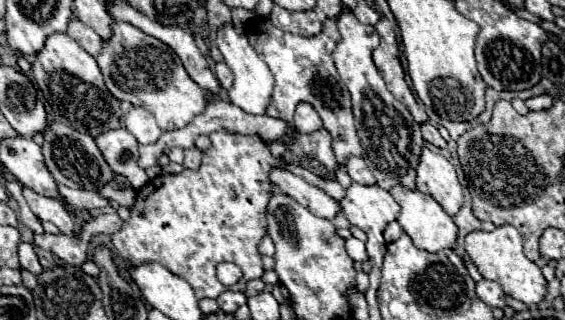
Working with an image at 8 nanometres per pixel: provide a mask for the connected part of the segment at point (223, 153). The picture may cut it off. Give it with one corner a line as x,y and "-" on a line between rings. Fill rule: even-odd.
325,128
311,134
293,130
289,136
293,142
287,146
287,152
275,158
269,142
261,140
261,136
243,136
225,130
209,134
211,148
203,152
199,170
161,174
137,190
131,218
111,236
113,246
133,266
159,262
175,276
187,280
197,298
217,298
227,290
245,292
249,280
263,276
257,246
266,235
267,202
273,194
269,168
297,164
325,180
335,180
337,158
333,156
331,136
-
219,262
237,264
243,270
243,278
233,286
223,286
215,276

